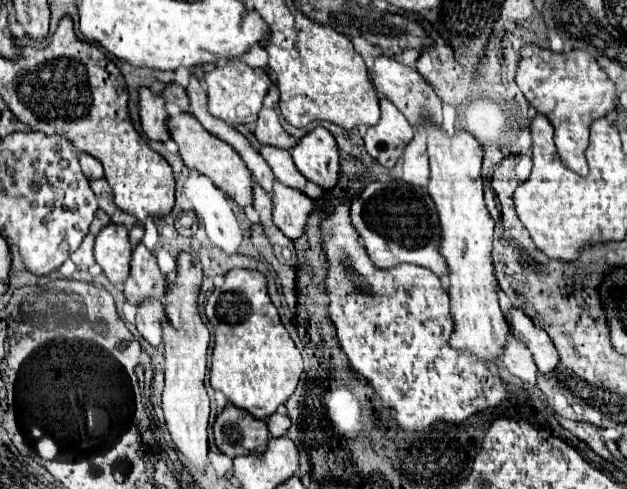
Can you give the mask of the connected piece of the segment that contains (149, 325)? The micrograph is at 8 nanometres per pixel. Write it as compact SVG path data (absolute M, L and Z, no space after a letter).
M145 302L145 306L137 308L135 328L145 338L145 342L157 350L161 350L163 346L163 338L161 338L163 318L165 318L165 310L161 302Z

